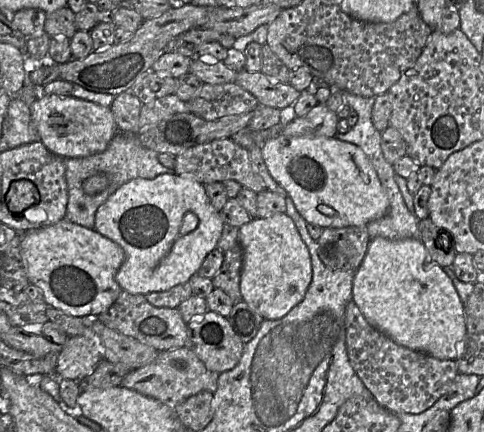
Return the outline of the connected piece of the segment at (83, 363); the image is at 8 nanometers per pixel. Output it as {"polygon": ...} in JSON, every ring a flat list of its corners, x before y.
{"polygon":[[85,329,83,334,67,337,58,355,55,372,60,380,81,381,104,359,104,348,97,334]]}

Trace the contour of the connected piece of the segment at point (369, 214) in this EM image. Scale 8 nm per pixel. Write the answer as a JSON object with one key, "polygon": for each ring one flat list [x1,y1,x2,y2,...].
{"polygon":[[278,135,267,140,261,151,270,175,286,190,298,213,309,224,324,228,361,226,382,218,388,212,389,200,376,170,362,149,352,143,337,137]]}

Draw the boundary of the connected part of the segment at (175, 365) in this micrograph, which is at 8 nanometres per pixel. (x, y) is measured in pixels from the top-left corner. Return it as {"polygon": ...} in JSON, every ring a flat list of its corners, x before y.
{"polygon":[[181,347,159,352,152,363,130,371,120,386,158,400,174,410,190,396,202,391,214,393,218,386,219,374,208,370,194,352]]}

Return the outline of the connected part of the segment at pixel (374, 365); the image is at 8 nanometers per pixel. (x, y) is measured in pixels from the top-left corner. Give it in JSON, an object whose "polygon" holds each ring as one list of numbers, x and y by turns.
{"polygon":[[354,301,345,309,346,349,351,366,375,400,393,413,420,414,430,408,447,390,447,383,459,373,455,360,440,360,393,342,372,327]]}

